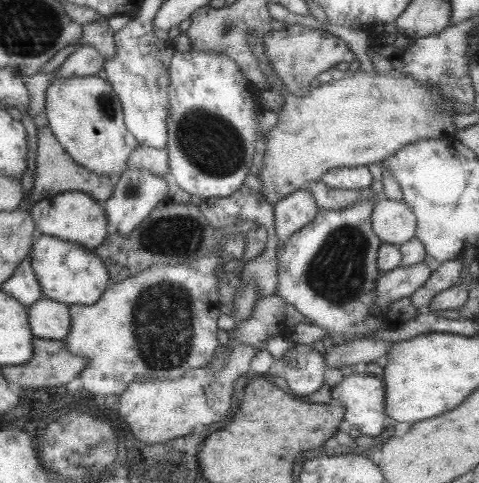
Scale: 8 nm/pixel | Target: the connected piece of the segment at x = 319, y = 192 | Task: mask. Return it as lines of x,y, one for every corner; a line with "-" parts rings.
319,180
312,183
308,188
310,196
314,198
318,209
338,210
348,207
356,201
362,199
372,199
376,202
377,194
368,186
362,190
346,190
338,188
330,188
326,184
322,184

